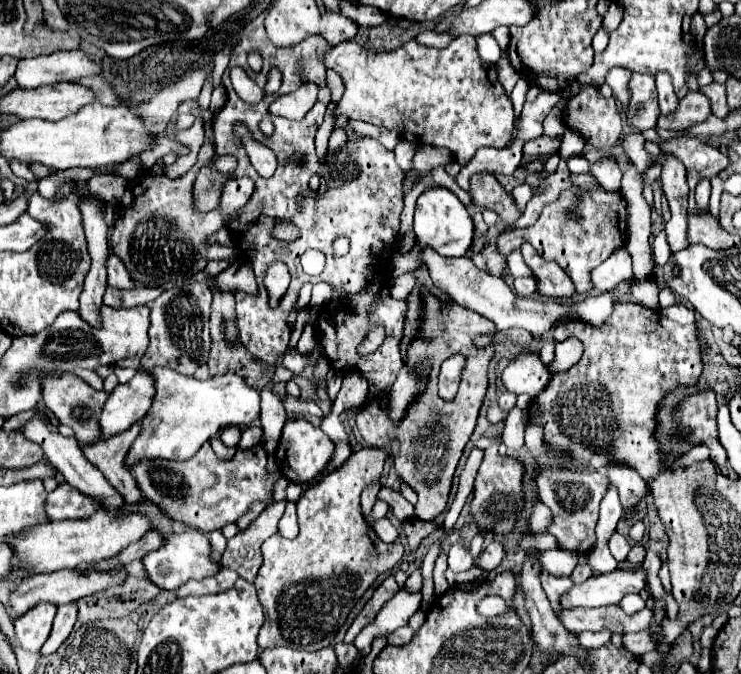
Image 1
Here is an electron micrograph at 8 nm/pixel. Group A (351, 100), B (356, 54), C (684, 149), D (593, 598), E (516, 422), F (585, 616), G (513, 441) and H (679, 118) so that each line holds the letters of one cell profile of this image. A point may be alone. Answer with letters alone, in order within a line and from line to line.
A B
C
D
E G
F
H

